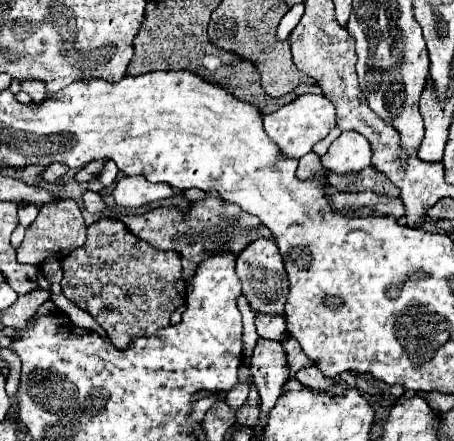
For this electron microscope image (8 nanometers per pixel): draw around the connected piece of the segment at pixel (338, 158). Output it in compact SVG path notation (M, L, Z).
M342 131L342 135L330 145L328 153L321 156L326 171L340 175L366 169L370 163L370 143L356 131Z

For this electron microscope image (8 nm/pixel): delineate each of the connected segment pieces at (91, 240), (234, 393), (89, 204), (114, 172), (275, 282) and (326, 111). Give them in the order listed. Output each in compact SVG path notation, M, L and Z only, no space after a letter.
M98 219L88 227L86 243L72 251L64 261L64 279L62 293L80 309L88 311L108 333L108 339L118 347L126 349L126 345L136 337L152 337L160 329L170 325L170 315L178 307L178 291L180 305L186 301L186 279L182 277L180 255L174 251L158 251L152 245L144 243L136 235L130 235L126 225L116 219Z
M240 369L240 371L238 371L238 383L236 383L236 387L226 393L226 403L228 403L234 411L240 409L240 407L246 403L248 393L250 393L250 383L252 383L252 381L250 381L250 371L248 371L248 369Z
M92 191L84 193L84 205L86 205L86 209L88 209L90 213L94 213L96 209L106 209L106 207L108 207L108 205L104 203L104 199L102 199L98 193L92 193Z
M106 161L106 163L104 163L104 169L102 169L100 173L102 173L102 175L98 177L98 181L100 181L104 187L114 185L116 179L118 179L118 167L116 167L116 163L112 163L112 161Z
M256 239L254 243L250 243L236 259L236 275L242 283L242 293L246 295L254 313L284 317L284 303L288 297L288 275L284 271L282 255L278 253L278 247L272 239Z
M300 95L298 99L284 105L276 113L264 115L264 129L268 137L280 147L280 151L286 157L294 159L300 159L302 155L310 153L312 147L318 141L322 141L334 127L336 127L336 109L332 101L326 99L324 95Z

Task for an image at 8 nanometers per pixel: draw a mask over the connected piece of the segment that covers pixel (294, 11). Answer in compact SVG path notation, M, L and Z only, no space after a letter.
M300 3L300 5L292 5L292 9L282 17L282 21L280 21L280 27L278 27L278 39L280 41L284 41L284 39L288 39L288 35L290 35L290 31L296 27L296 23L298 23L298 19L304 15L304 3Z

